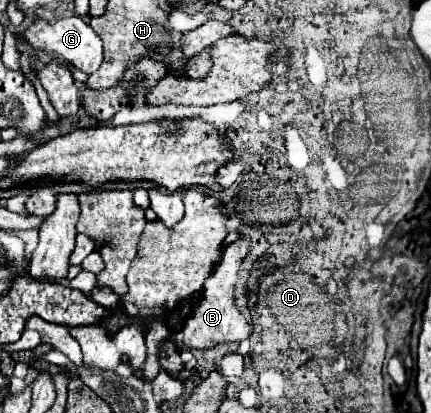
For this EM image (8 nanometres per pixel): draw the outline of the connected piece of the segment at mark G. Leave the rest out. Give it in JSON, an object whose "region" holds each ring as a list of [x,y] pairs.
{"region":[[[65,17],[59,19],[55,23],[33,23],[23,31],[23,37],[27,39],[27,43],[35,49],[35,51],[47,51],[47,53],[55,53],[55,57],[65,63],[65,65],[73,65],[79,71],[91,75],[99,69],[101,61],[103,61],[103,47],[101,47],[101,39],[99,35],[89,27],[89,23],[85,23],[81,17]]]}

